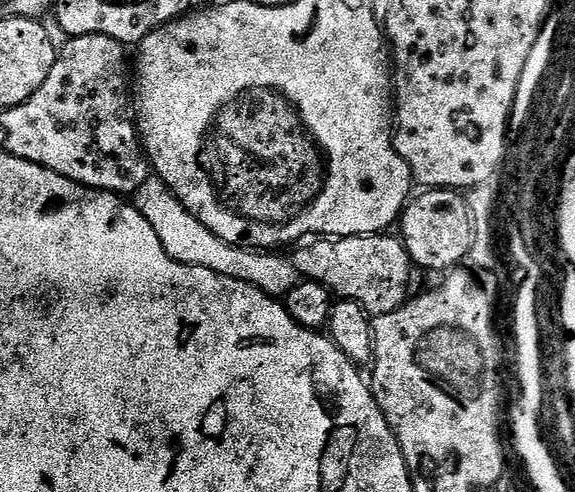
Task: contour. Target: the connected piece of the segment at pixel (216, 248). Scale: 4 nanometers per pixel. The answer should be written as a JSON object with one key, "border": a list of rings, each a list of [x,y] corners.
{"border":[[[154,174],[148,175],[146,182],[133,193],[133,203],[137,211],[145,218],[145,222],[149,222],[149,226],[153,226],[153,230],[161,238],[161,246],[165,246],[169,258],[173,258],[183,265],[203,266],[205,269],[213,270],[217,274],[225,274],[229,278],[237,278],[257,290],[261,290],[266,296],[276,298],[286,297],[287,293],[300,284],[301,275],[291,258],[279,256],[283,254],[275,250],[256,250],[242,244],[230,244],[221,238],[217,238],[211,230],[203,226],[201,222],[197,221],[197,218],[193,218],[185,210],[185,206],[182,206],[180,200],[170,192],[163,180]]]}

